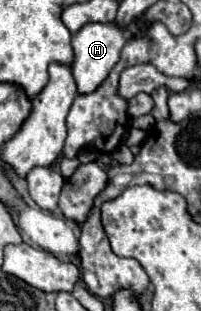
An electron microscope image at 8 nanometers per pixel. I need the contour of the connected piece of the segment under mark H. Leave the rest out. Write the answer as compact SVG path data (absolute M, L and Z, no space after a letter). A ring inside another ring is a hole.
M115 21L89 23L79 33L73 35L73 51L75 51L75 55L73 55L71 69L73 69L73 77L77 81L77 91L79 93L91 93L101 85L101 81L109 75L113 65L119 61L119 53L121 53L125 43L127 43L125 31Z

